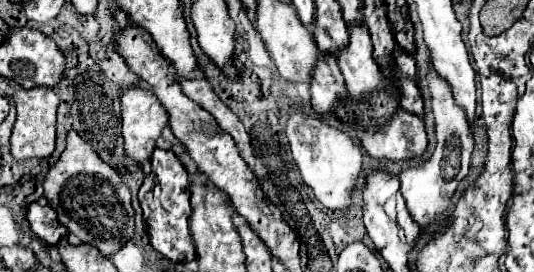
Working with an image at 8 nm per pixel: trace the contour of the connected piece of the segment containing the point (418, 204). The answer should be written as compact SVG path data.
M429 61L429 69L427 69L427 83L429 83L429 91L431 91L431 107L433 107L433 117L435 117L437 143L435 143L435 149L429 155L429 159L425 159L421 165L403 169L399 175L401 195L405 197L407 209L419 227L427 227L429 223L433 223L437 219L439 213L449 211L455 187L461 183L461 179L469 171L469 159L471 159L471 151L473 151L473 133L469 127L469 119L467 119L465 111L455 103L449 83L443 77L439 77L439 73L433 69L431 61Z

